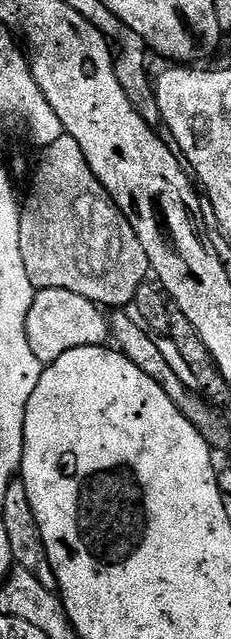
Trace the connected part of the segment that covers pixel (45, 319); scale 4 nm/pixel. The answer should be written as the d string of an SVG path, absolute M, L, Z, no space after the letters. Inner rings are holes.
M47 289L34 294L27 337L31 341L31 349L35 349L35 357L39 357L42 365L48 365L71 349L106 346L111 334L106 312L98 304L67 289Z

